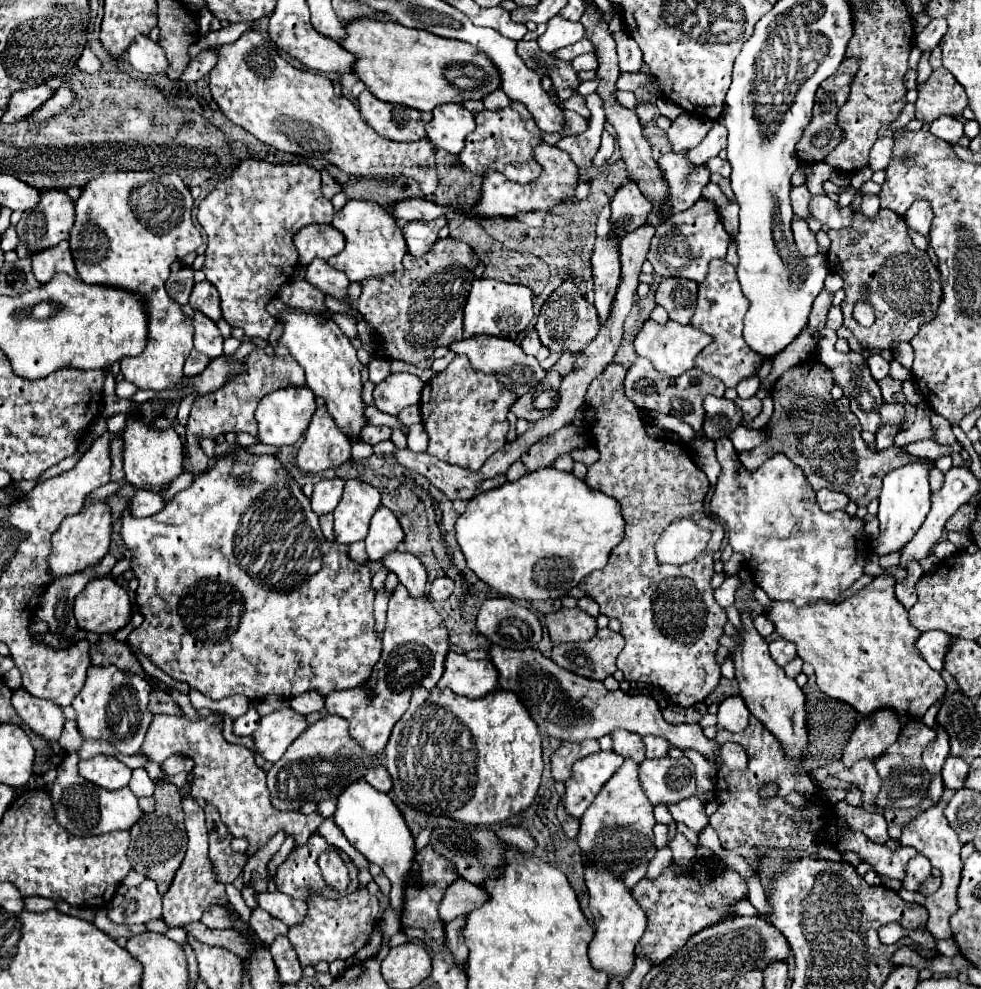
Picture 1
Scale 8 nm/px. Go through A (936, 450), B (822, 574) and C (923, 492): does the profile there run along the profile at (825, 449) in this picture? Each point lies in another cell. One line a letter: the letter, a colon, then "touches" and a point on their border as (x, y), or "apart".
A: touches (909, 453)
B: touches (772, 457)
C: touches (892, 470)

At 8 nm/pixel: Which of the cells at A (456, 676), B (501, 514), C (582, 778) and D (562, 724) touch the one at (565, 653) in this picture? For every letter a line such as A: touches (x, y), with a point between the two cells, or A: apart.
A: apart
B: apart
C: apart
D: touches (574, 672)

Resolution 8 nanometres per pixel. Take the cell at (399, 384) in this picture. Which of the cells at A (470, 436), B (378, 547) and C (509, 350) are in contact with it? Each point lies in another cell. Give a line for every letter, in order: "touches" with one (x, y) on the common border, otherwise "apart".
A: touches (421, 393)
B: apart
C: apart

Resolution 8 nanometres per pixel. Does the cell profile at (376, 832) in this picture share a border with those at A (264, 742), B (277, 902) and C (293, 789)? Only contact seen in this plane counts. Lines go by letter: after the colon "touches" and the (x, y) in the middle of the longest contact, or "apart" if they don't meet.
A: apart
B: apart
C: touches (348, 786)

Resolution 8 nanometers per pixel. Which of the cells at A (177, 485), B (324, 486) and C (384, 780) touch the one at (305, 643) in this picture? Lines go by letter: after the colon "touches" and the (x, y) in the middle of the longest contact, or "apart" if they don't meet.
A: touches (181, 490)
B: touches (313, 510)
C: apart

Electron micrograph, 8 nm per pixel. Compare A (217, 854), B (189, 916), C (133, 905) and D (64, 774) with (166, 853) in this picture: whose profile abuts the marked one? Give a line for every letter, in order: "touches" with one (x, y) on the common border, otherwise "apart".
A: apart
B: touches (185, 849)
C: touches (156, 885)
D: touches (135, 821)

